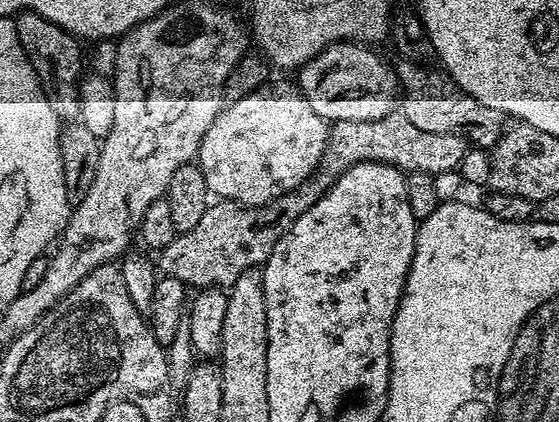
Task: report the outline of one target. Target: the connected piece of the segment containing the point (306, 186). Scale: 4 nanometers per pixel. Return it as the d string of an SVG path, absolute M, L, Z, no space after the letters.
M402 114L378 118L374 122L335 122L328 134L328 146L320 165L308 180L302 182L285 196L260 208L246 208L233 200L217 199L209 203L206 214L198 221L194 230L186 230L174 237L169 244L159 249L158 268L170 278L178 278L192 290L222 288L228 290L235 280L251 268L259 269L268 260L278 238L290 230L290 226L310 206L314 206L328 192L328 187L350 166L362 162L393 164L401 172L425 172L431 176L443 177L443 172L455 173L462 158L466 158L470 145L460 136L426 134L418 130Z

